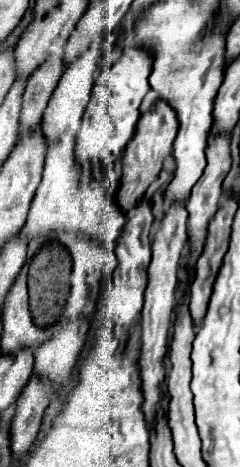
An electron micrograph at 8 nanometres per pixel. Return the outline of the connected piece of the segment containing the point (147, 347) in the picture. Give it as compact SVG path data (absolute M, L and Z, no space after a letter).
M175 204L175 208L165 208L165 218L161 220L159 230L153 236L151 244L151 262L149 262L149 280L147 280L147 292L145 292L145 304L141 312L141 326L143 326L143 336L141 336L141 356L139 356L139 366L141 366L141 380L143 380L143 412L147 422L151 424L157 414L157 404L159 404L159 386L165 378L165 368L161 364L161 358L165 356L165 346L167 346L167 334L169 334L169 320L173 316L173 306L175 306L175 286L177 286L177 276L179 276L179 262L181 262L181 252L187 244L187 208L185 204Z

